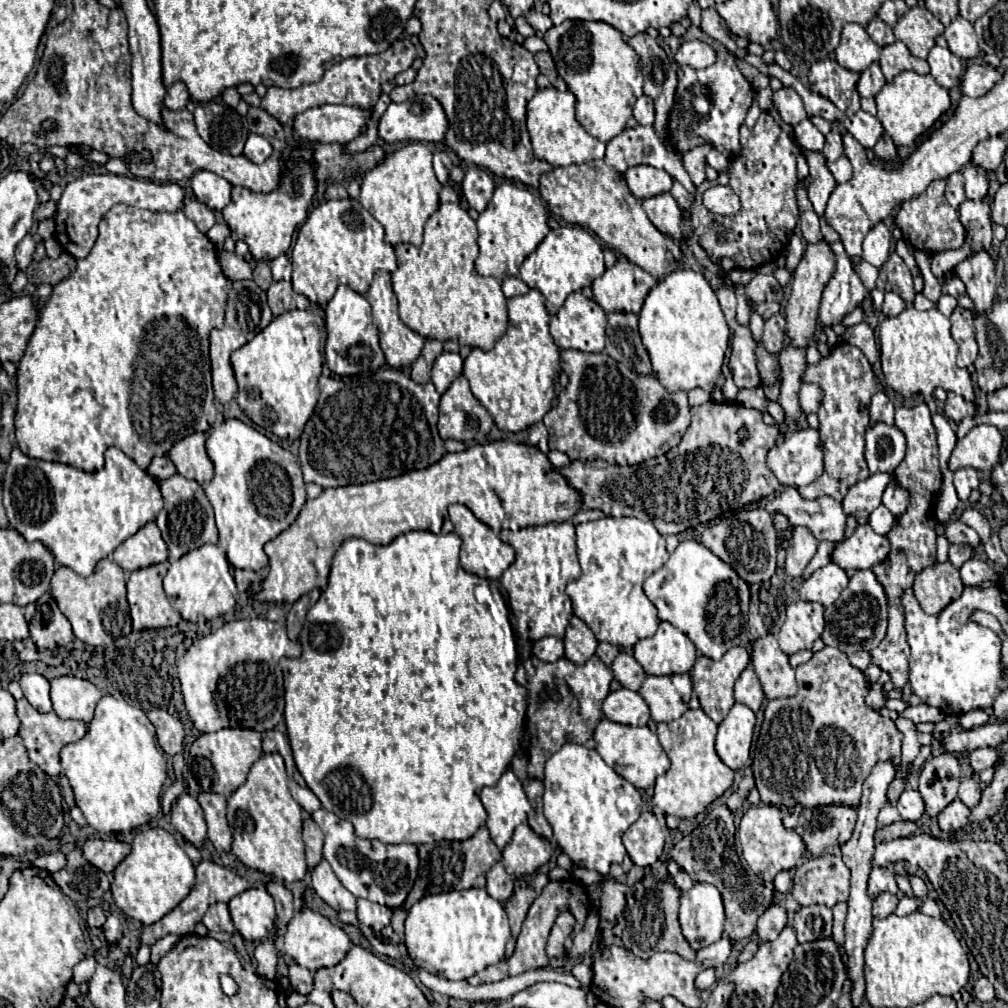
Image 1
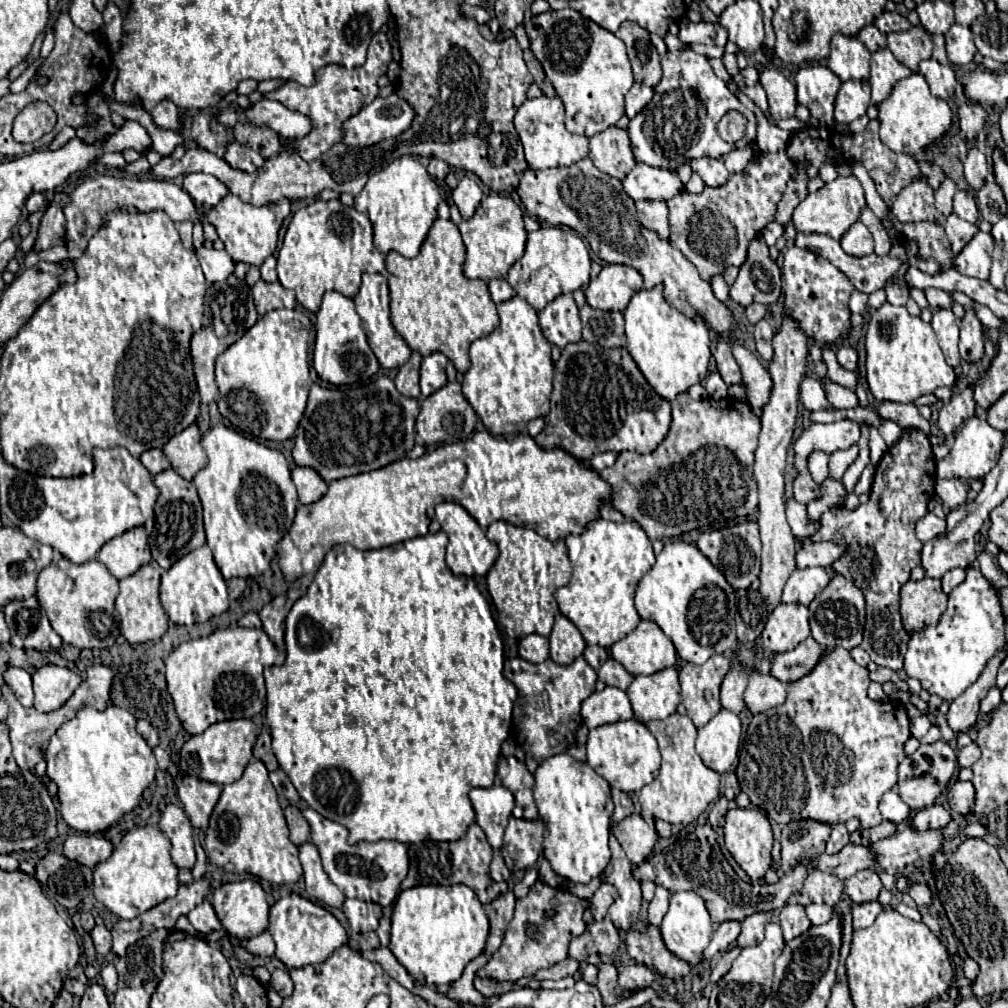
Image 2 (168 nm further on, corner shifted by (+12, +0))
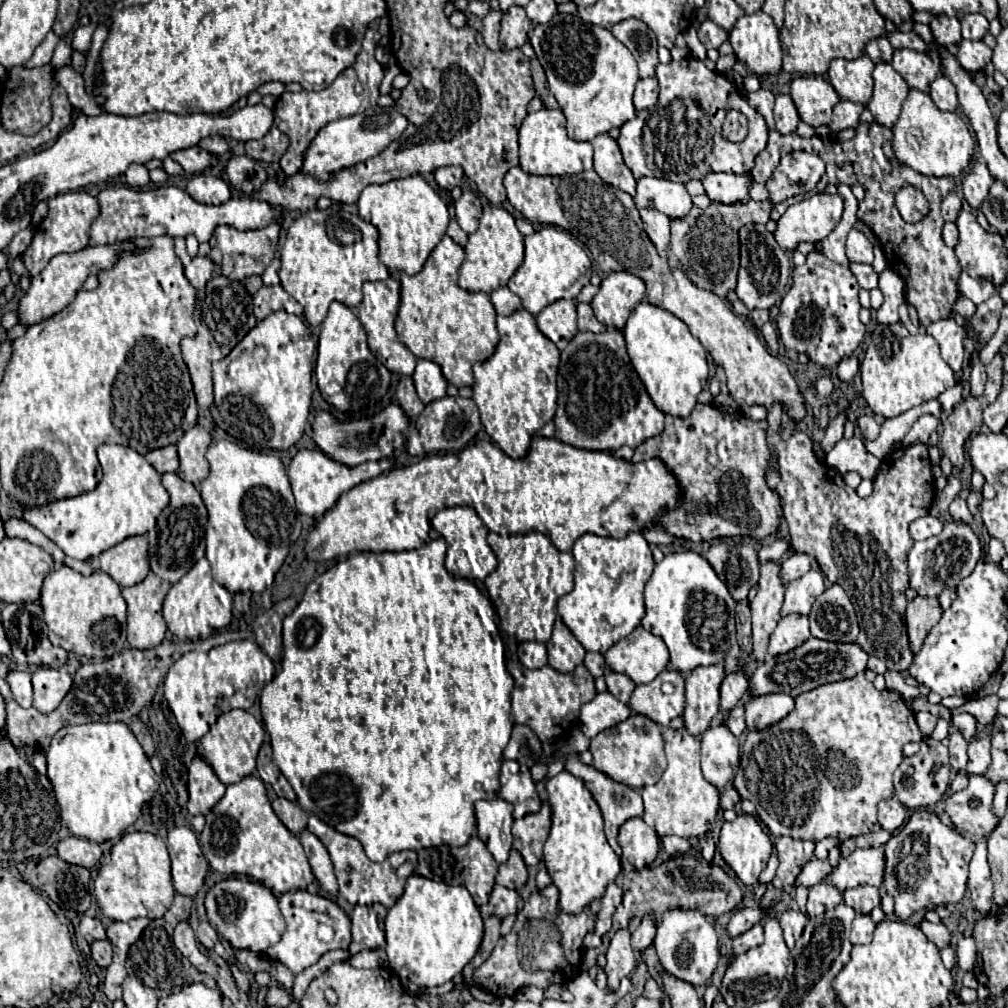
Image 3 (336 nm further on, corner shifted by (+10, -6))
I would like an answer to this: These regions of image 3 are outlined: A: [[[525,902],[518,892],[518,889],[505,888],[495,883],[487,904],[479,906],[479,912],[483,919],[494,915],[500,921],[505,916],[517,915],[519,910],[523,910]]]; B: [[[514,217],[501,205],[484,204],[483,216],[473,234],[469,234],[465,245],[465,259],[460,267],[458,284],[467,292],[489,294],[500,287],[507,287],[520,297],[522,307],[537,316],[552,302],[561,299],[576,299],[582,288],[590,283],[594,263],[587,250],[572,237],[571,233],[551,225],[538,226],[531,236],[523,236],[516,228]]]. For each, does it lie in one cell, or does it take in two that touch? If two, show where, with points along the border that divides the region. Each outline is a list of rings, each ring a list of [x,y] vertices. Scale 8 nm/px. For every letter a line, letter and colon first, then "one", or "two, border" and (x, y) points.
A: one
B: two, border (525, 236), (523, 238), (523, 259), (509, 278), (507, 286)

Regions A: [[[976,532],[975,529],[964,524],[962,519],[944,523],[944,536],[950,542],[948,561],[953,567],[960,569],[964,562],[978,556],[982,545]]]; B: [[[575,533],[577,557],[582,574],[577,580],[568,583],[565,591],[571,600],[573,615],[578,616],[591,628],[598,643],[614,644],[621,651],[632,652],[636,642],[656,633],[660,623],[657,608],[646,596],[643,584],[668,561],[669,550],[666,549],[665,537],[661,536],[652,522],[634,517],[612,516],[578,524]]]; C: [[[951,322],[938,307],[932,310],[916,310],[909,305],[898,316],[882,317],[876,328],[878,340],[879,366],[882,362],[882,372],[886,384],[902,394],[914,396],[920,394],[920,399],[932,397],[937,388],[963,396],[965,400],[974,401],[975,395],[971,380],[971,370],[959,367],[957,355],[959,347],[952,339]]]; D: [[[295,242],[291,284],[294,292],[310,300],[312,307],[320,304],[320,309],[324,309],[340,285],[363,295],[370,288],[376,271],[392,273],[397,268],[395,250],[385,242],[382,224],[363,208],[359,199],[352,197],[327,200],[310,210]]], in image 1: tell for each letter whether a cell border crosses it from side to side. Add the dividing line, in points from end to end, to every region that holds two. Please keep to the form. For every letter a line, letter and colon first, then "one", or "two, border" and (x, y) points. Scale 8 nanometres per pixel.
A: two, border (950, 544), (968, 543), (978, 548)
B: one
C: one
D: one

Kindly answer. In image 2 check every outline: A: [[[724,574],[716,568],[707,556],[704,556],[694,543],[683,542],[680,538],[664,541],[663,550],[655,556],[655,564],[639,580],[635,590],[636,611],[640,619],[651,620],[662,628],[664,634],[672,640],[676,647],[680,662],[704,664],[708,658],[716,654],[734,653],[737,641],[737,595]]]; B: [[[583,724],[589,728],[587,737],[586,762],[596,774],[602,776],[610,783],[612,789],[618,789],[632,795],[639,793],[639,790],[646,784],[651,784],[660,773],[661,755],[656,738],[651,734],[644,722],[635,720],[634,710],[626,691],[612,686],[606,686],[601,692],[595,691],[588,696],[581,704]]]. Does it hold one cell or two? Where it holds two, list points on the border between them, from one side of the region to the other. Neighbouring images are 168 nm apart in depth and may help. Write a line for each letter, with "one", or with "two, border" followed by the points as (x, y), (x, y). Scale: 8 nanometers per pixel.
A: one
B: two, border (633, 718), (604, 723), (589, 729)

